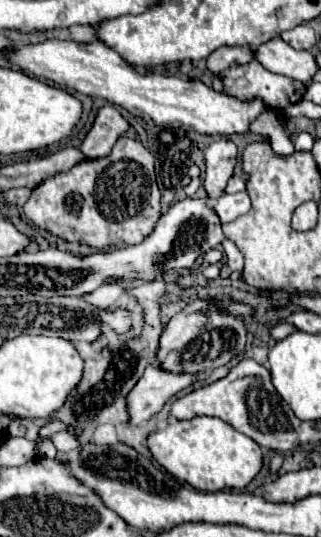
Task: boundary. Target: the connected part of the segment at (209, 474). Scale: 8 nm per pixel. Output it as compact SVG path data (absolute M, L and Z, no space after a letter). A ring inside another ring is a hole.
M210 416L176 420L166 428L156 430L148 436L148 448L160 466L202 492L218 492L224 488L242 490L262 468L260 446L252 438L236 432L230 424Z

